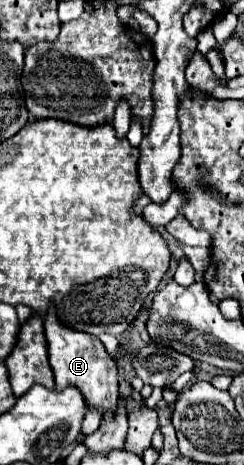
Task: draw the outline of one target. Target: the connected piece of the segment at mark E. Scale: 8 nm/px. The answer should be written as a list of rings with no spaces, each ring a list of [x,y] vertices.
[[[45,315],[45,335],[49,343],[49,363],[55,373],[55,391],[63,391],[65,387],[77,387],[85,399],[87,409],[97,409],[101,413],[117,411],[117,365],[107,355],[103,343],[85,333],[69,331],[61,327],[53,315]]]

